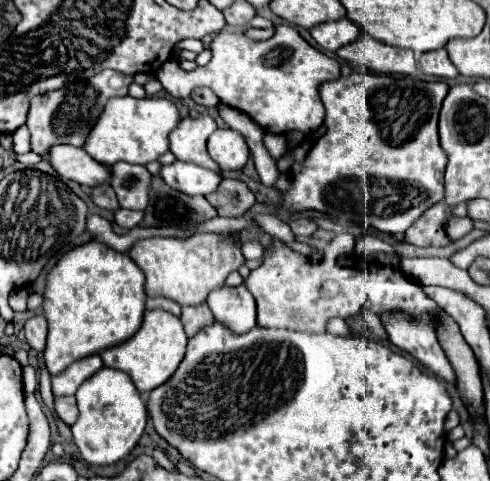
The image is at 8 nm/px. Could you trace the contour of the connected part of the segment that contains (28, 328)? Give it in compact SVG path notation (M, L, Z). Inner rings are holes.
M35 314L25 322L25 338L31 348L37 352L45 350L45 338L47 338L47 318L43 314Z

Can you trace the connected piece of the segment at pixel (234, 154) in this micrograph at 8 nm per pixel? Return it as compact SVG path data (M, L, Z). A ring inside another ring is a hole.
M217 128L207 142L211 158L223 170L241 170L249 160L249 146L241 132L231 128Z

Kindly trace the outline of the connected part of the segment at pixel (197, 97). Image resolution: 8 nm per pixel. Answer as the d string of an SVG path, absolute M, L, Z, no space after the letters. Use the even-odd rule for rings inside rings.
M195 88L191 92L191 98L197 102L197 104L203 104L203 106L217 106L219 104L219 98L209 90L209 88Z

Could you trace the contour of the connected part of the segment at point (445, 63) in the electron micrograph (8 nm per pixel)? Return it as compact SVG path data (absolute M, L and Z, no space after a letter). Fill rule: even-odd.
M433 50L433 52L425 52L425 56L421 56L419 60L421 70L429 76L437 76L437 78L457 78L459 72L453 66L453 62L447 56L447 50Z

